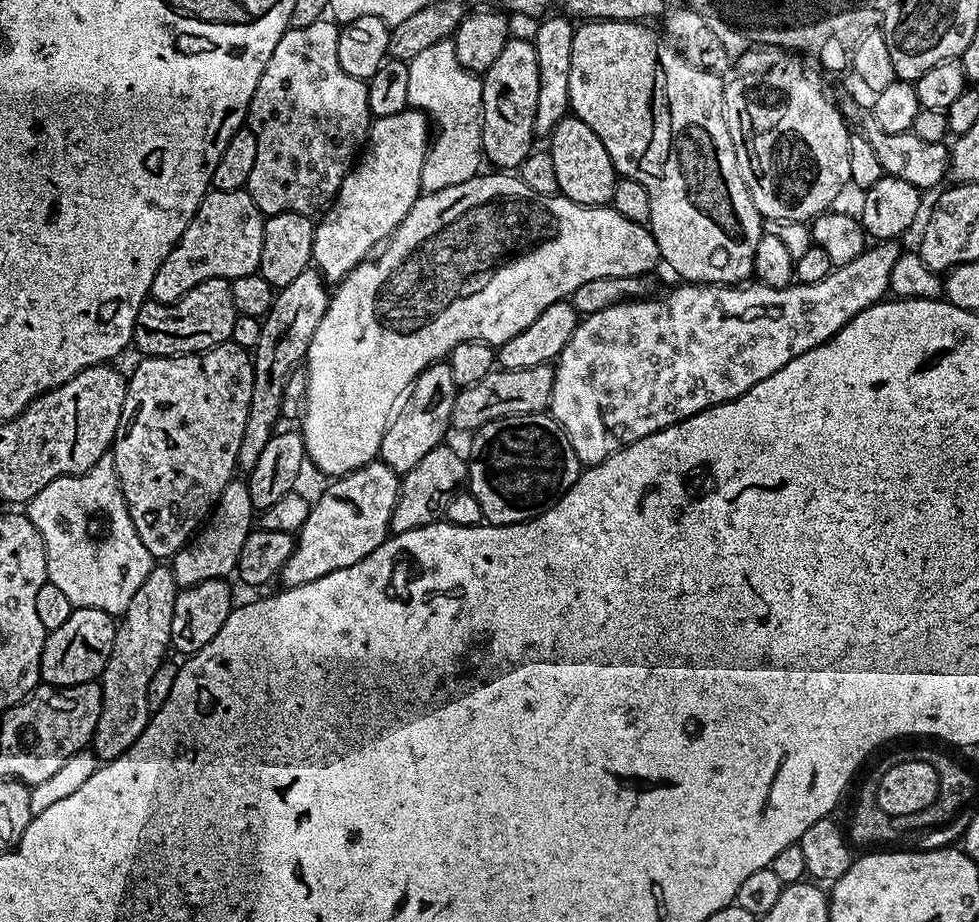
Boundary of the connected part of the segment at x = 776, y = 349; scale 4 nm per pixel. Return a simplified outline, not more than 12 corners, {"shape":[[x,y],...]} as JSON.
{"shape":[[896,240],[813,284],[684,282],[577,323],[581,465],[737,400],[885,299]]}

